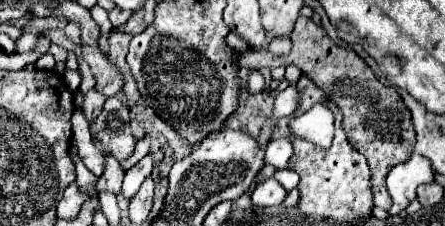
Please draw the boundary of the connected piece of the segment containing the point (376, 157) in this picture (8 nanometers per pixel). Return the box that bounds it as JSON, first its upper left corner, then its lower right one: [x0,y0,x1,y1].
[234,17,416,209]

